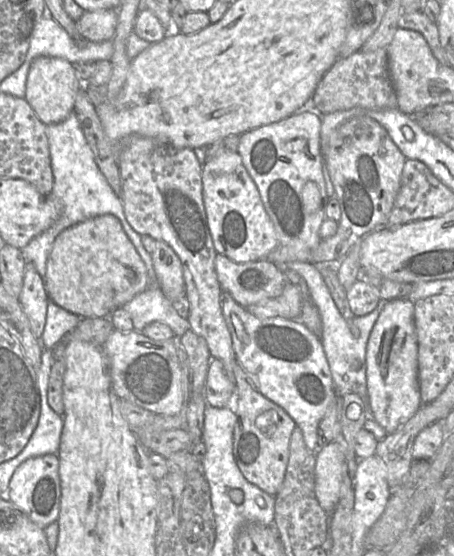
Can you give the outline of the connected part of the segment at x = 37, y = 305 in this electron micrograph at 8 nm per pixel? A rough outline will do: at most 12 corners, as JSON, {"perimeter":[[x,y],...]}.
{"perimeter":[[25,264],[18,301],[41,339],[49,298],[42,276]]}

